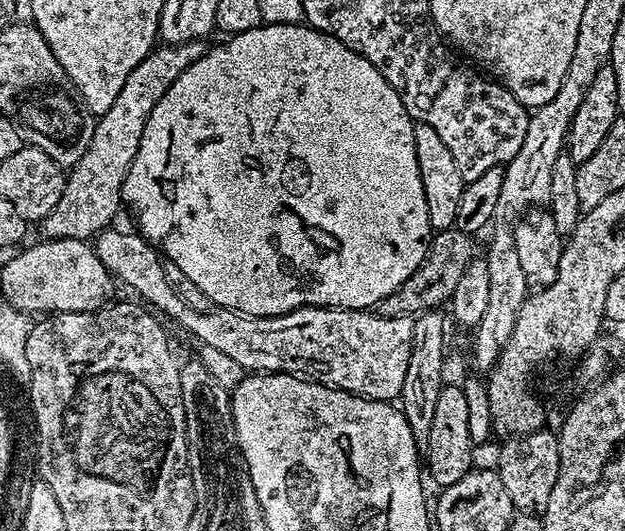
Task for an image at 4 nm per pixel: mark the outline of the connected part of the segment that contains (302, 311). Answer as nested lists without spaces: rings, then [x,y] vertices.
[[[101,231],[93,240],[95,253],[104,261],[104,265],[119,284],[131,287],[139,300],[145,301],[155,312],[175,319],[194,341],[212,345],[212,349],[232,357],[246,373],[285,373],[301,375],[323,383],[326,387],[335,387],[341,391],[350,391],[365,399],[385,399],[394,401],[402,394],[404,373],[408,373],[408,356],[412,354],[412,329],[414,319],[408,315],[388,317],[373,310],[344,311],[340,307],[297,307],[283,315],[242,315],[238,311],[211,309],[201,311],[192,309],[176,289],[164,277],[164,259],[156,248],[141,234],[130,231]]]

